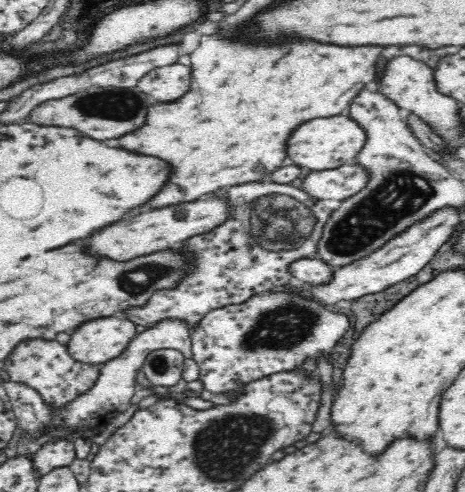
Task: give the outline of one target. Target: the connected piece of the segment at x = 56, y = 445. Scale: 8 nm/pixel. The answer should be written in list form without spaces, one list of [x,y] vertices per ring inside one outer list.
[[[70,440],[48,442],[34,454],[36,470],[42,476],[46,476],[48,472],[54,472],[58,468],[68,468],[74,460],[76,460],[76,452],[74,452],[74,444]]]

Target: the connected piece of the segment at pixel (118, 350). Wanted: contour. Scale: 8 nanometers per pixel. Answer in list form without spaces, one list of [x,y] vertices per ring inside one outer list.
[[[118,316],[110,320],[92,320],[92,324],[84,324],[80,332],[74,332],[66,346],[78,362],[104,366],[128,350],[128,344],[138,336],[136,326],[136,322]]]

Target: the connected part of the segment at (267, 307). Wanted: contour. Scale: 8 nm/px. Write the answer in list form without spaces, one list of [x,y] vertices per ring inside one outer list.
[[[286,286],[252,296],[244,304],[208,312],[192,330],[190,352],[200,366],[198,380],[204,384],[204,390],[222,394],[228,390],[244,390],[252,382],[282,372],[298,372],[308,358],[316,360],[316,364],[332,364],[334,348],[346,336],[348,328],[348,316],[328,310],[328,304],[316,300],[306,290]]]

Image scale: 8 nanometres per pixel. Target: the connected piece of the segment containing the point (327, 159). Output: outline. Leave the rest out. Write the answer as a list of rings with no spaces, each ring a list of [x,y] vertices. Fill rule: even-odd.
[[[350,116],[316,118],[296,128],[296,132],[292,134],[292,140],[288,140],[288,164],[308,168],[310,172],[334,170],[356,162],[356,158],[360,156],[360,150],[366,148],[366,140],[368,140],[366,130]]]

